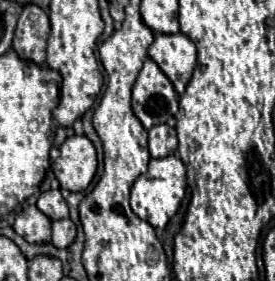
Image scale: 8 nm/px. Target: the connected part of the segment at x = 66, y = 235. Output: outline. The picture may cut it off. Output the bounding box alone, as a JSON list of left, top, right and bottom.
[53,219,75,249]

